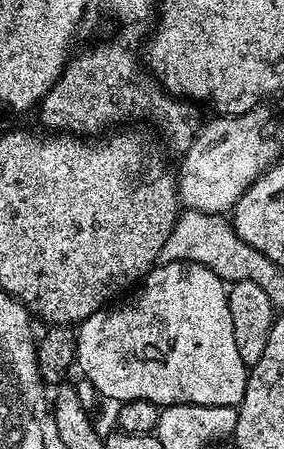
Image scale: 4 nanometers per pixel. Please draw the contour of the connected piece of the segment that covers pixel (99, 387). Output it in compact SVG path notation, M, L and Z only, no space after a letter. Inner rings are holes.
M172 260L160 263L151 269L143 281L147 283L143 295L135 300L130 307L125 307L115 315L95 316L95 319L82 322L78 325L77 339L75 340L74 363L79 364L83 376L103 396L108 396L114 402L125 400L148 400L160 406L171 404L199 404L201 407L236 407L243 401L245 386L249 375L249 365L241 362L241 354L237 354L237 342L233 338L233 318L229 318L229 302L227 301L228 285L213 270L209 270L206 264L193 264L182 260Z

